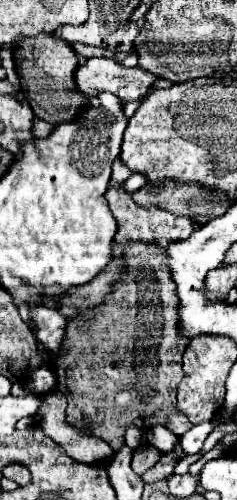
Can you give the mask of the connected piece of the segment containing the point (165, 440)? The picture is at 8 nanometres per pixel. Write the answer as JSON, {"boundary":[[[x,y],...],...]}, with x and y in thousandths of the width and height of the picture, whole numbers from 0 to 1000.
{"boundary":[[[650,852],[650,856],[633,856],[633,860],[616,864],[616,880],[624,880],[641,892],[658,892],[684,908],[709,904],[709,900],[726,900],[726,896],[743,892],[743,872],[717,868],[692,852]]]}

